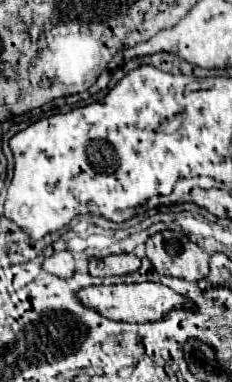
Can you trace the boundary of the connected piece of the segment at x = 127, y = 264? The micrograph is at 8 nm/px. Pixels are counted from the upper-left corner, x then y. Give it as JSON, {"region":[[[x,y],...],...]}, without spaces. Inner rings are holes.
{"region":[[[118,254],[118,256],[102,258],[102,260],[90,260],[90,274],[92,276],[132,274],[138,268],[140,268],[140,258],[134,254]]]}

